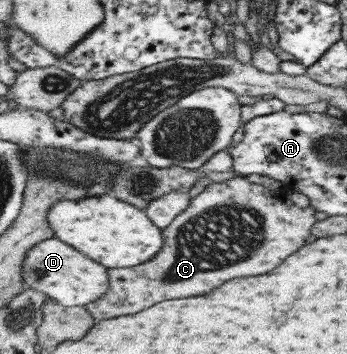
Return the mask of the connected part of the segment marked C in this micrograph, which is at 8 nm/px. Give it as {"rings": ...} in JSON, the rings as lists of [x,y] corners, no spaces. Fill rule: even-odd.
{"rings":[[[245,176],[226,182],[210,183],[191,200],[188,210],[184,210],[163,230],[165,246],[162,250],[152,260],[138,267],[111,268],[110,290],[86,307],[97,321],[108,320],[108,318],[142,312],[164,300],[208,294],[232,278],[272,272],[305,245],[306,238],[311,234],[311,228],[318,222],[316,212],[318,211],[311,205],[306,208],[299,207],[290,196],[284,197],[277,192],[270,193],[262,184],[251,184]]]}

